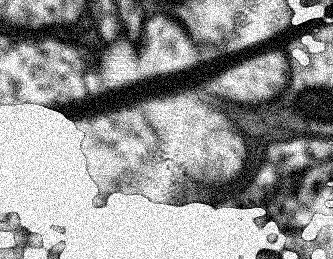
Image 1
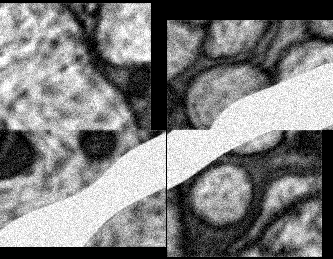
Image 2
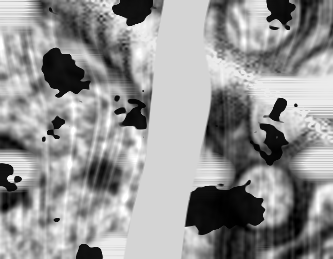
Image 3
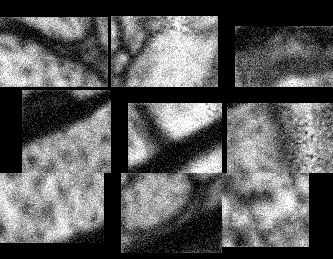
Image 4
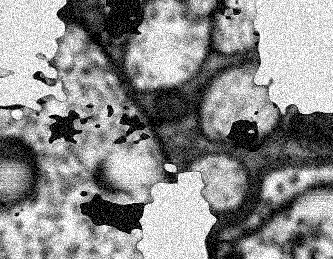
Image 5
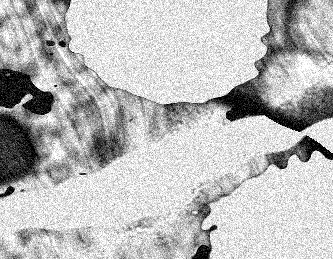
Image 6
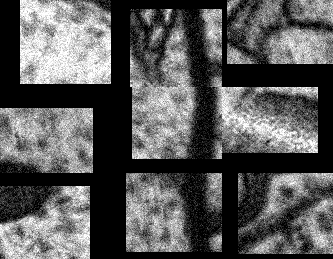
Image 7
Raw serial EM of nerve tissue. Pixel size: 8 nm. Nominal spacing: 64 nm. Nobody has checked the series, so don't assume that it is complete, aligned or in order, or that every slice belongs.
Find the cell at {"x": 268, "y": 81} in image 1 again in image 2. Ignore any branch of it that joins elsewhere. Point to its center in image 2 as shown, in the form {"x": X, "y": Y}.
{"x": 219, "y": 100}

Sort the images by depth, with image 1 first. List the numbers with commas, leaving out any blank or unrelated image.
1, 7, 3, 5, 2, 4, 6

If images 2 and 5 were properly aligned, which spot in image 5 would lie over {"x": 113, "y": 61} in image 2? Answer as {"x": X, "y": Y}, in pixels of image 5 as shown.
{"x": 140, "y": 88}

